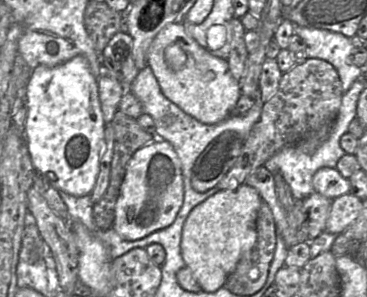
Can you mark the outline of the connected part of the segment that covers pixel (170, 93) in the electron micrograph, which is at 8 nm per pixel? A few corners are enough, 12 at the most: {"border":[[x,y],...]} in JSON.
{"border":[[181,22],[147,51],[164,96],[204,124],[242,94],[228,61]]}

